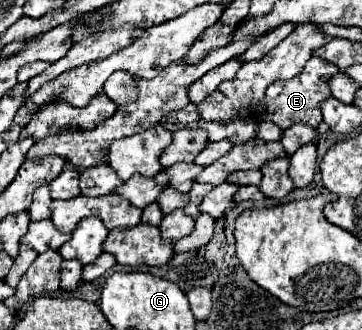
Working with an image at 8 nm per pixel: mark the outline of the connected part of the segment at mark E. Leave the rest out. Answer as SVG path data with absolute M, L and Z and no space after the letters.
M310 58L308 64L304 66L304 70L286 80L286 82L274 82L268 86L266 90L266 98L262 100L262 114L256 114L260 120L266 122L274 122L276 126L280 126L282 130L290 128L296 122L308 124L312 128L318 128L322 122L322 114L318 104L326 98L330 98L330 88L328 88L328 78L334 76L338 70L334 70L334 66L330 66L330 62L322 62L322 58Z

